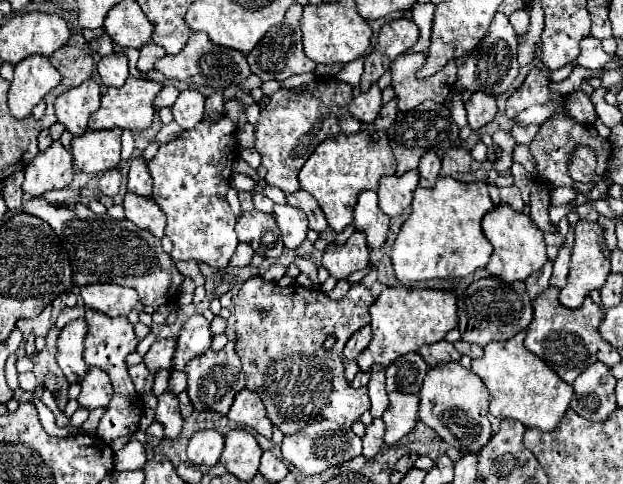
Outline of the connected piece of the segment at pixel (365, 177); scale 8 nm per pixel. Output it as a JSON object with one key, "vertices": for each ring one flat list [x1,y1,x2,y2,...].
{"vertices":[[359,131,353,135,337,135,323,141,303,165,299,183,301,189,317,199,329,227,335,233,341,233,347,225,353,223,353,207,359,193,365,189,377,191,379,179,385,175,395,175,395,167,397,165,389,147,389,139,385,135,379,135,377,141,373,141,367,133]]}

